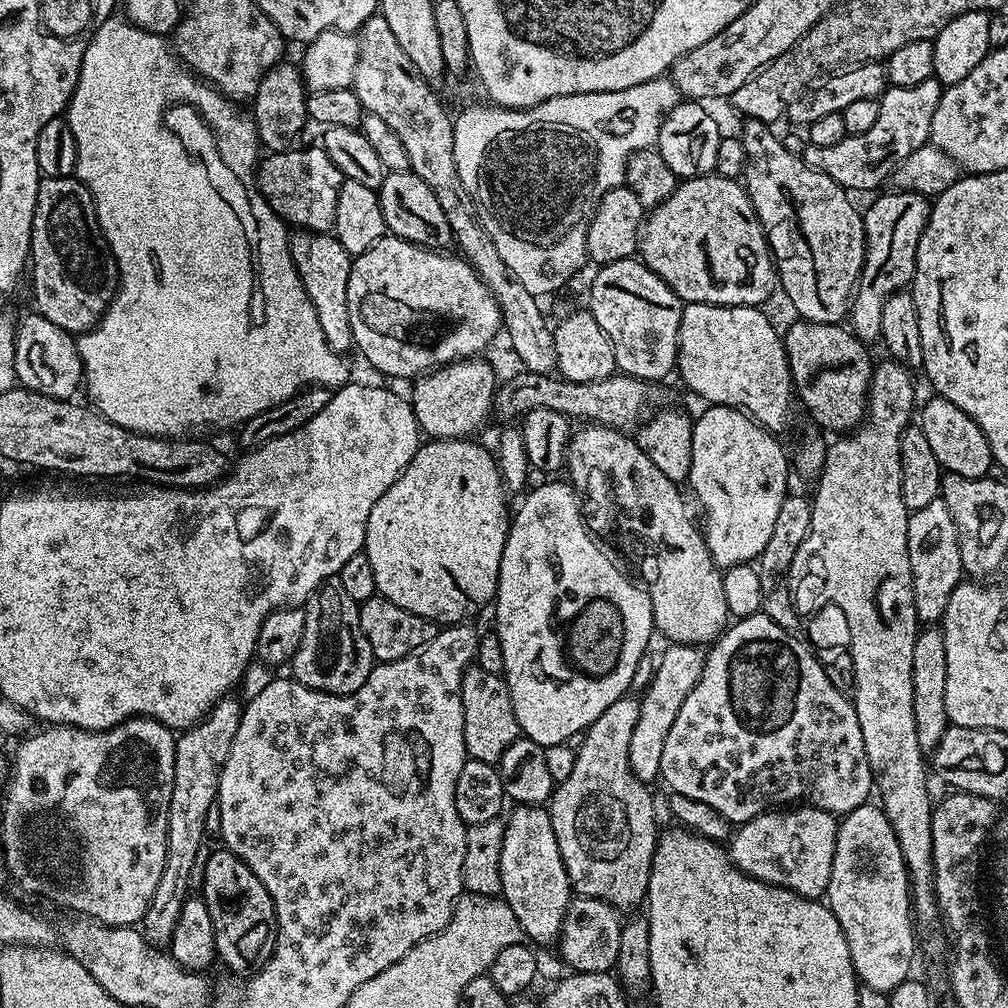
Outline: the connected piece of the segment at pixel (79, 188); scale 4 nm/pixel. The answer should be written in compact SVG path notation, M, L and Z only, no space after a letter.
M75 175L44 176L38 186L38 198L32 223L32 254L30 257L30 280L32 296L36 299L35 311L46 317L63 332L83 334L96 327L101 316L116 294L118 273L112 256L100 231L100 223L94 210L94 198L90 190Z

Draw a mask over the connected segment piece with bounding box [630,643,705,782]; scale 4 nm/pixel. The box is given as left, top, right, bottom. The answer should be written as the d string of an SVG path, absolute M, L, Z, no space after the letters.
M669 643L667 647L656 664L656 673L648 684L648 690L639 699L638 723L634 726L633 737L630 738L630 768L639 780L645 782L652 782L652 779L660 776L666 734L670 734L670 726L674 726L674 718L678 718L682 702L686 702L686 694L694 690L704 669L705 653L697 645Z

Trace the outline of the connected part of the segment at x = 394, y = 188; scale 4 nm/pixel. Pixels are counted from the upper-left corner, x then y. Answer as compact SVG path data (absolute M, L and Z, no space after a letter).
M410 170L388 172L378 189L378 195L382 206L382 218L391 235L418 244L422 248L448 250L453 247L450 222L446 222L446 214L438 203L434 190L430 190L430 186L426 186L426 182L418 178L418 174Z

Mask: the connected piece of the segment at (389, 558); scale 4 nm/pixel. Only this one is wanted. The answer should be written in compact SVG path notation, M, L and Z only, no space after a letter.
M465 438L463 440L429 439L427 442L421 443L420 449L414 454L414 458L410 458L406 470L394 482L394 486L390 486L390 490L386 490L386 494L382 494L382 498L378 498L378 502L374 502L374 510L370 510L370 518L366 522L362 550L370 558L370 566L374 569L377 593L386 597L390 602L394 602L394 606L402 606L402 610L410 610L410 614L418 614L422 618L433 620L438 626L459 624L472 618L468 616L474 615L475 612L482 611L487 604L489 607L496 595L496 583L500 577L502 550L506 546L510 523L510 508L508 512L510 496L496 465L495 455L489 449L487 452L482 445L475 444L476 442L475 439Z

